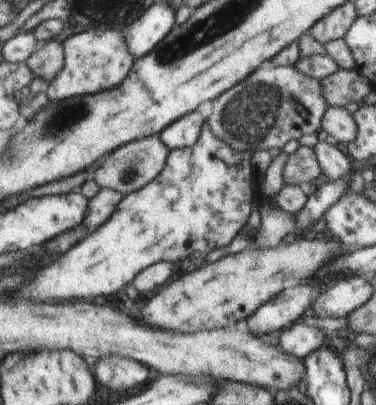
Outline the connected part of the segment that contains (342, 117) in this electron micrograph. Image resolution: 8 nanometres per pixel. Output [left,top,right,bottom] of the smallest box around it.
[321,107,358,144]

